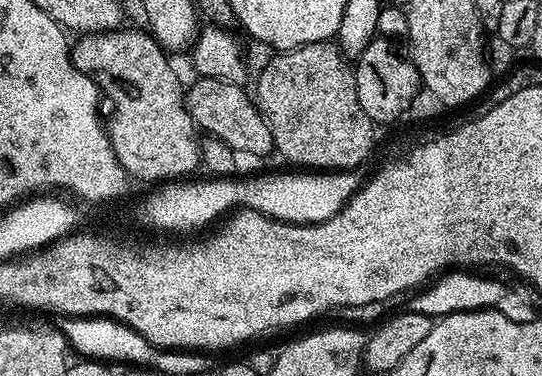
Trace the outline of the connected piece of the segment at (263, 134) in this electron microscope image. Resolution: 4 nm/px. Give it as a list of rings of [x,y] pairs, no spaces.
[[[195,78],[195,83],[185,88],[186,108],[195,128],[209,138],[224,141],[235,153],[266,155],[274,151],[274,138],[258,112],[258,104],[248,94],[245,86],[238,86],[226,80]]]

